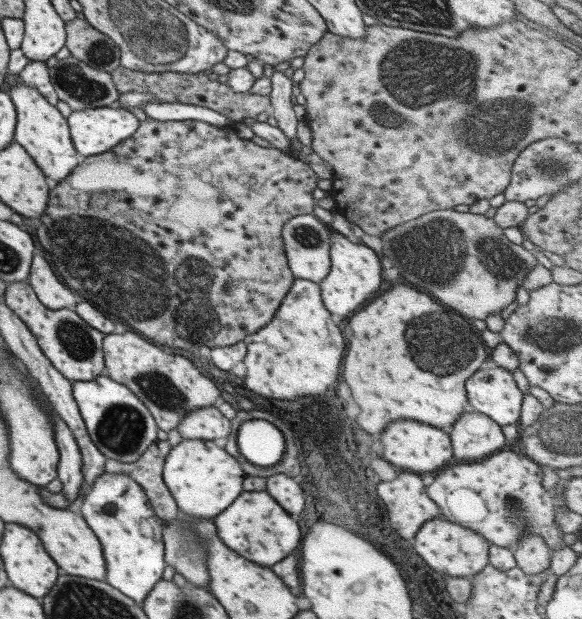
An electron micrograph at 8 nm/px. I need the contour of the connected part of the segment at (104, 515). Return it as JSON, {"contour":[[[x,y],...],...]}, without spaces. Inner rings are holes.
{"contour":[[[104,471],[93,480],[91,487],[75,508],[99,540],[106,565],[105,582],[134,602],[143,601],[157,580],[161,578],[161,572],[166,566],[162,540],[163,520],[154,514],[143,488],[127,474]]]}

